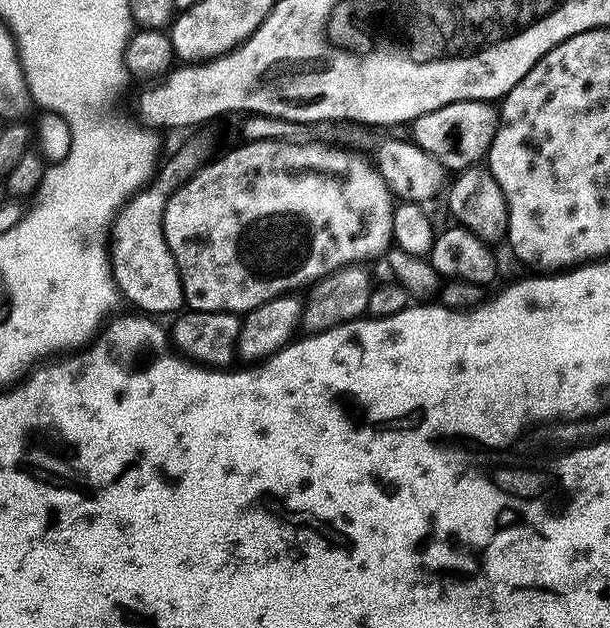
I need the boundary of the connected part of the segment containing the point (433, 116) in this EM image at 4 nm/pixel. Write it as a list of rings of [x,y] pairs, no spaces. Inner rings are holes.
[[[456,101],[419,115],[411,123],[411,140],[446,170],[460,171],[476,166],[486,156],[497,134],[499,109],[488,101]]]

